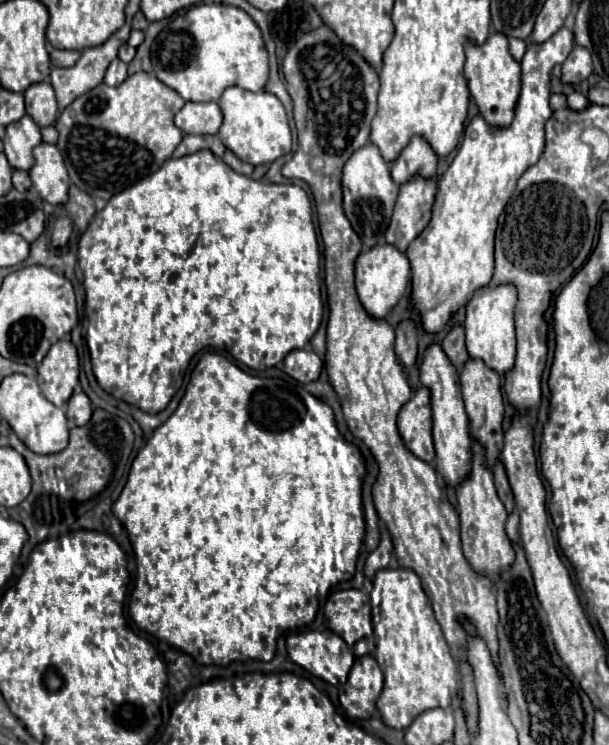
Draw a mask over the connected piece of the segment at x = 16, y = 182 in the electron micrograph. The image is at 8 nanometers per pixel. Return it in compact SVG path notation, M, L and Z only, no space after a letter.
M14 171L12 175L12 185L18 189L18 191L28 191L30 189L30 177L26 171Z

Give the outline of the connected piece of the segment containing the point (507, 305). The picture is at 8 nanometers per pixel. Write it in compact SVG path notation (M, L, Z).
M508 285L484 287L480 289L472 301L466 305L466 349L470 359L480 359L486 367L494 369L500 377L514 369L514 353L516 353L516 335L514 335L514 305L516 291Z

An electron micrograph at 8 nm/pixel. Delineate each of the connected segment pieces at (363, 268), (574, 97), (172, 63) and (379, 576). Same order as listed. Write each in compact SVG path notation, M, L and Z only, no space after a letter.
M376 245L356 257L356 291L364 309L372 317L386 317L386 313L400 301L410 281L410 263L404 253L392 245Z
M573 92L567 97L567 107L572 110L583 110L589 104L590 101L588 100L587 96L584 96L578 92Z
M202 3L190 7L156 37L152 43L152 65L156 77L174 89L184 101L218 101L226 87L238 85L246 91L262 91L268 81L268 51L264 47L258 25L248 13L232 5Z
M382 569L382 571L378 571L376 573L376 577L373 579L373 589L370 594L370 605L371 605L371 616L372 616L372 607L379 607L380 609L380 623L373 624L373 635L375 638L376 648L374 652L374 657L376 661L378 661L378 665L380 669L384 671L384 689L382 689L382 693L380 693L380 697L378 697L377 701L377 709L382 715L382 721L388 725L388 727L394 727L394 729L406 729L410 723L412 723L412 719L416 719L416 715L420 715L420 713L424 713L424 711L428 711L428 709L434 709L434 707L442 707L442 709L446 709L446 707L450 707L450 703L452 703L452 697L458 693L458 681L456 681L456 677L458 677L458 665L456 665L456 661L452 659L452 655L450 655L450 647L448 647L448 643L446 643L446 639L444 639L444 633L442 633L442 629L440 629L440 625L438 625L438 621L436 621L436 617L434 617L434 609L432 609L432 603L430 603L430 599L428 599L428 595L426 595L426 591L424 591L424 587L422 587L422 581L420 581L420 577L412 571L412 569Z

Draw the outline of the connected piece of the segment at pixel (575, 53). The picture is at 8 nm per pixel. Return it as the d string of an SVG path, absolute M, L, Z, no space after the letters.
M574 47L562 65L562 83L578 85L592 73L592 59L584 47Z

